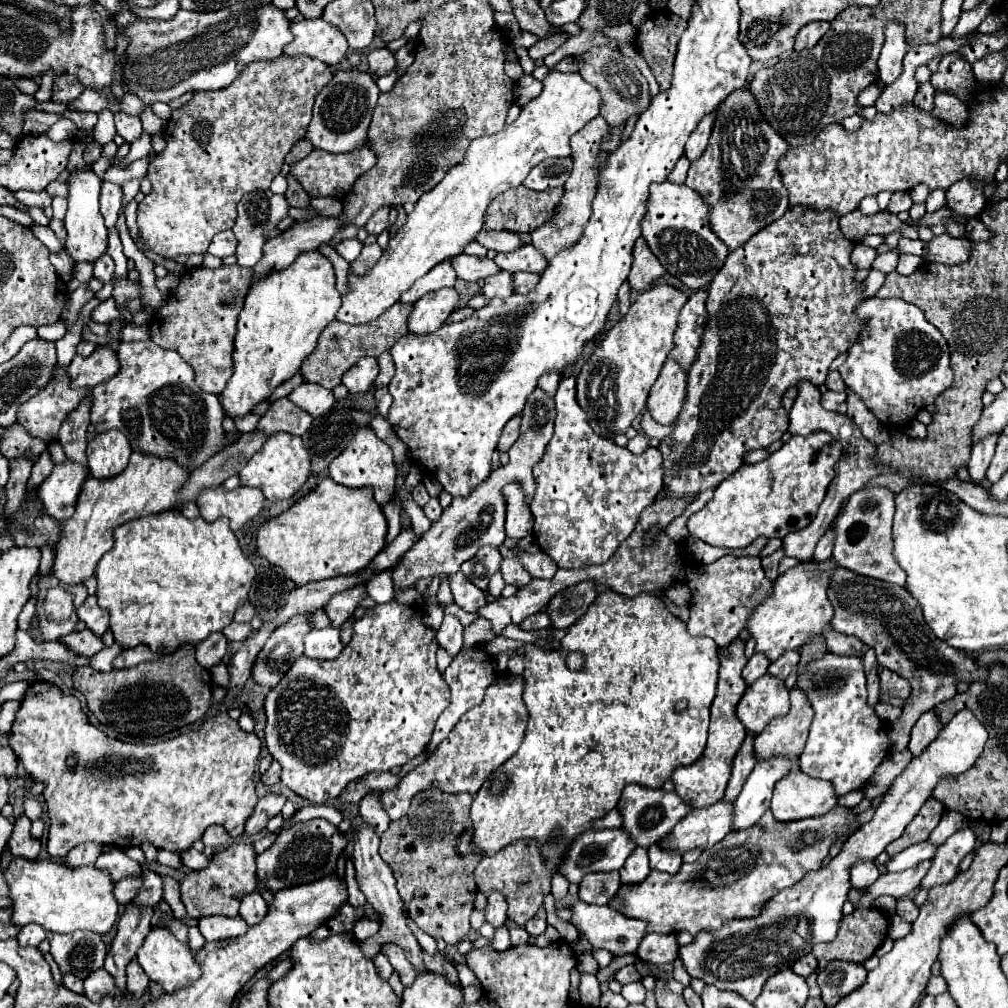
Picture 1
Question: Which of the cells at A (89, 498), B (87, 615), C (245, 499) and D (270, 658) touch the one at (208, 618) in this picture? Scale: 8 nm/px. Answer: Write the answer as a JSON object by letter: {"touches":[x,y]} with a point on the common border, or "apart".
{"A":{"touches":[121,525]},"B":{"touches":[104,609]},"C":{"touches":[216,519]},"D":"apart"}

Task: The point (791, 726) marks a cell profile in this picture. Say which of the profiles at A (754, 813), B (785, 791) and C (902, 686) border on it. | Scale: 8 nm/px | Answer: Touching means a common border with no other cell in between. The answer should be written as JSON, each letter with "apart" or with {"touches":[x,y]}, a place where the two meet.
{"A":{"touches":[777,755]},"B":"apart","C":"apart"}

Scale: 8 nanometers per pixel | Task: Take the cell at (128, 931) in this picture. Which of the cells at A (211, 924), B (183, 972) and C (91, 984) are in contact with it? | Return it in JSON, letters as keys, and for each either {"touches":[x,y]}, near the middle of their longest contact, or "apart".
{"A":"apart","B":{"touches":[142,942]},"C":{"touches":[112,979]}}

